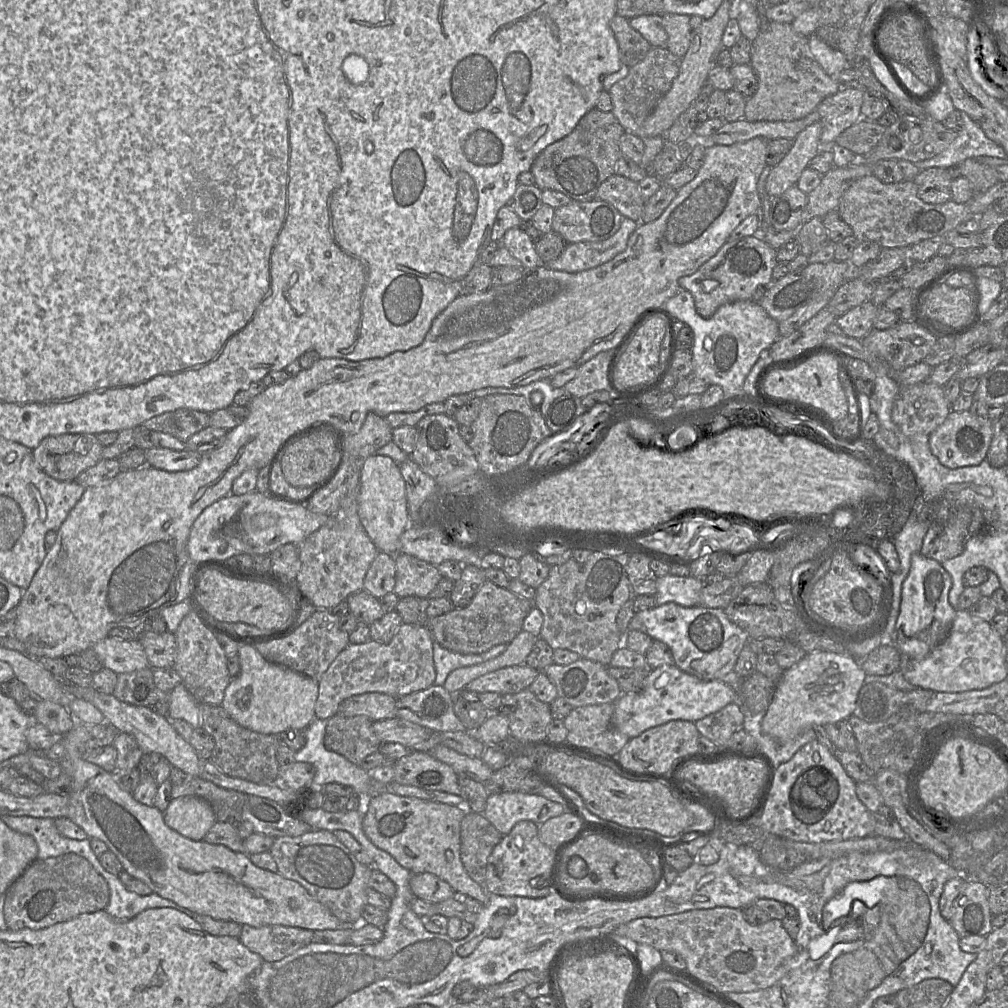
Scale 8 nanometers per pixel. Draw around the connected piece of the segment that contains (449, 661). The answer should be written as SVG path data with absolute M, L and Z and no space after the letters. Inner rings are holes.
M433 639L433 658L436 670L434 684L443 686L447 676L455 669L480 664L502 654L508 644L499 644L481 654L460 654L442 647Z

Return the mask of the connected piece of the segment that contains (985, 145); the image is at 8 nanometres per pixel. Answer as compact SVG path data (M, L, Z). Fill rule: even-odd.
M965 112L961 113L962 128L953 143L933 158L914 163L920 170L959 165L968 158L989 156L1007 158L1004 149L987 138L983 130Z

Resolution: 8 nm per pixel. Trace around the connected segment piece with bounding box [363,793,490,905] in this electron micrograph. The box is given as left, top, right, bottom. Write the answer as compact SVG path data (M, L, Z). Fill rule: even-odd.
M391 793L374 794L365 800L363 830L370 841L389 853L413 874L433 873L446 881L459 897L469 896L487 905L489 893L466 872L461 860L463 806Z

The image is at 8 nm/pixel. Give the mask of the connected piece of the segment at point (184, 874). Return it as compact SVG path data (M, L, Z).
M106 721L95 725L77 723L73 729L60 736L63 756L59 763L63 772L67 773L72 780L67 818L81 827L89 838L103 841L121 862L124 872L144 882L153 893L162 898L216 920L233 921L241 926L252 927L283 925L312 931L355 930L356 925L341 922L327 907L314 899L301 884L284 878L278 871L273 873L255 866L249 855L234 852L224 845L210 844L204 840L194 841L182 836L166 825L163 813L154 805L141 804L133 798L131 793L125 791L116 775L84 760L85 743L93 738L105 736L109 725L111 724Z

